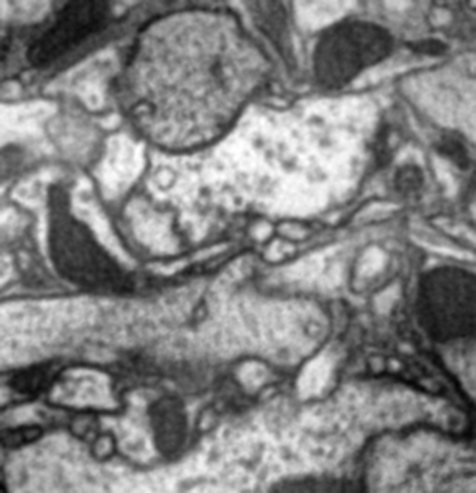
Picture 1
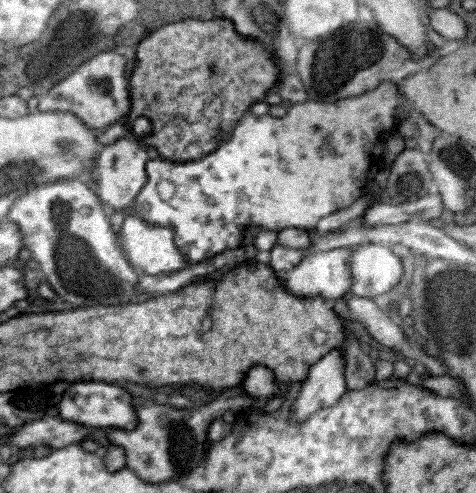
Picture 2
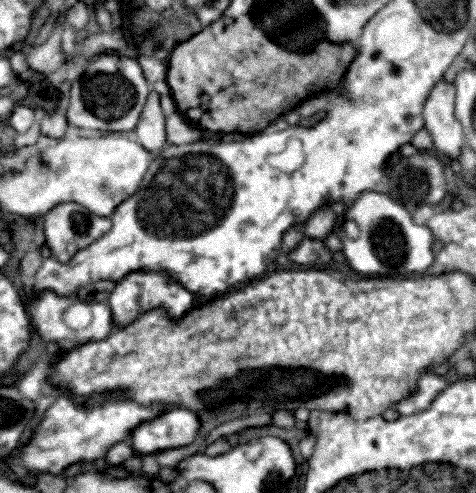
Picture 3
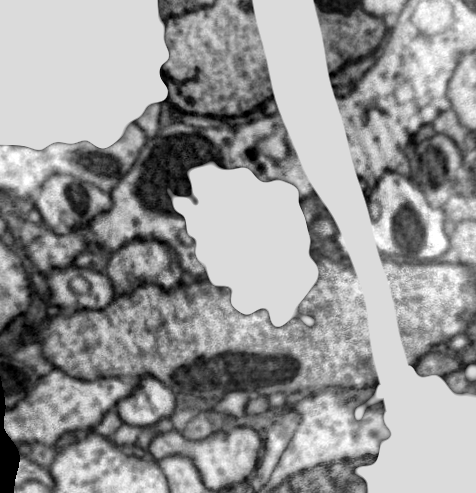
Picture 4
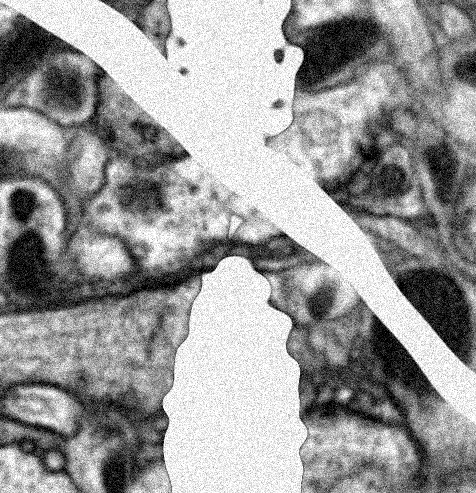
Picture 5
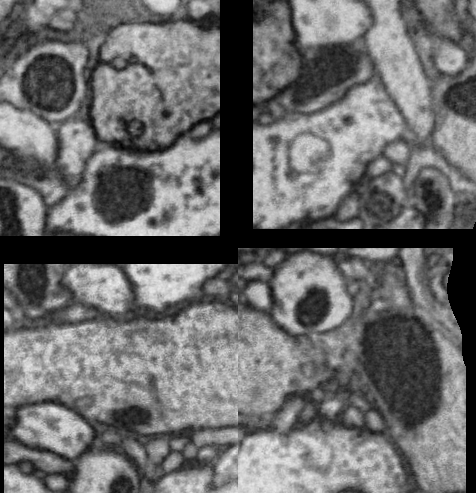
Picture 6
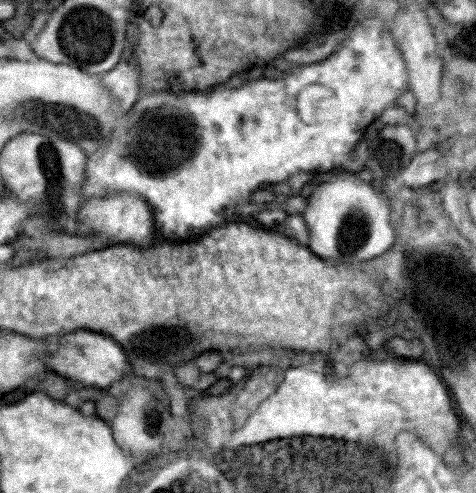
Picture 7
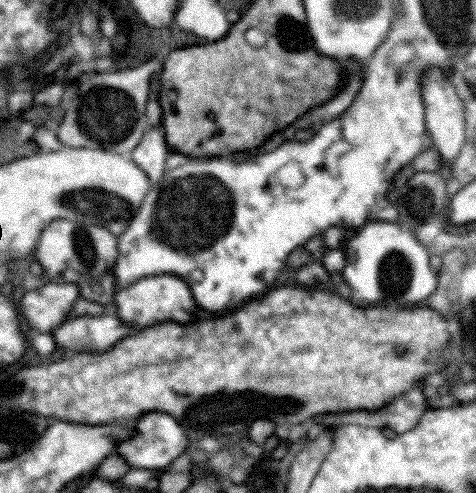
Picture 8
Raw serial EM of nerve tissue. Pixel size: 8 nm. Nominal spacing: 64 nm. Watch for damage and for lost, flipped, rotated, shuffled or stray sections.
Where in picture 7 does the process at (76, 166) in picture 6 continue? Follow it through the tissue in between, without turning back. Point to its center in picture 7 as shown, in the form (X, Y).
(124, 82)

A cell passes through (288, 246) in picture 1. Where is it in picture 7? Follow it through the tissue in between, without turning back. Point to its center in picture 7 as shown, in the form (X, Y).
(271, 219)

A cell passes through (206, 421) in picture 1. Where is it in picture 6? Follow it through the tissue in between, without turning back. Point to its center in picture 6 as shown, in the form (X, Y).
(174, 461)

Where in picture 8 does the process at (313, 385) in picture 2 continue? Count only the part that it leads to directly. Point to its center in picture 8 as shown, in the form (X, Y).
(308, 463)

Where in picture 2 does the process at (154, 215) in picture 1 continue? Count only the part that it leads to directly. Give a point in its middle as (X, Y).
(149, 249)

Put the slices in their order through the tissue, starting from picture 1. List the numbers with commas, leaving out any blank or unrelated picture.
1, 2, 5, 6, 7, 8, 4, 3

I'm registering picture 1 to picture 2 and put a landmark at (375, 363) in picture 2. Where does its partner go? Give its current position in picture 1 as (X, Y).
(368, 358)

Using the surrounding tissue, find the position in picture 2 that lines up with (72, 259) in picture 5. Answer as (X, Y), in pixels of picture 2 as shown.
(120, 257)

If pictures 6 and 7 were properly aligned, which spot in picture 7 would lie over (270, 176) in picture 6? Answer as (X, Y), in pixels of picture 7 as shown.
(278, 129)

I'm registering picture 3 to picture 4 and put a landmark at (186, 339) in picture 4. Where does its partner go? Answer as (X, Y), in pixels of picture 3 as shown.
(204, 358)

